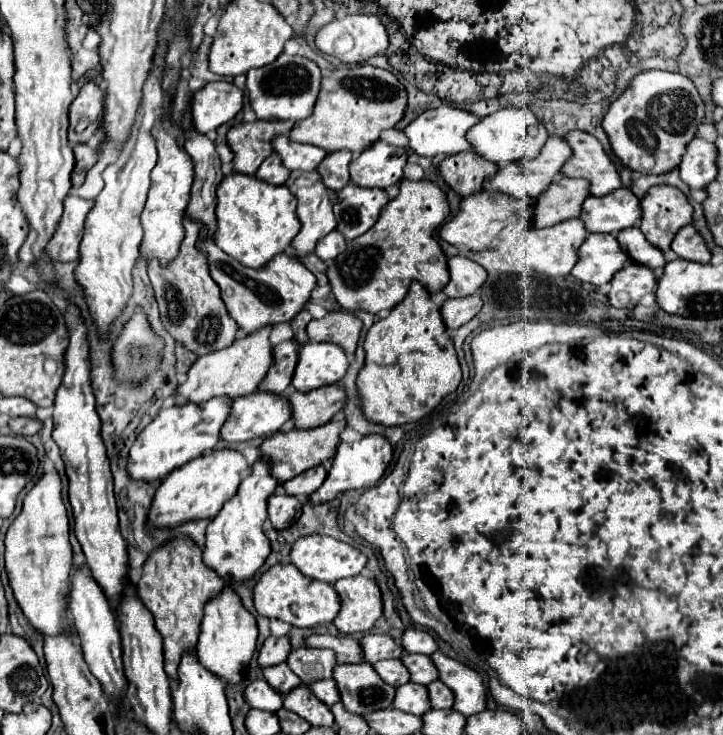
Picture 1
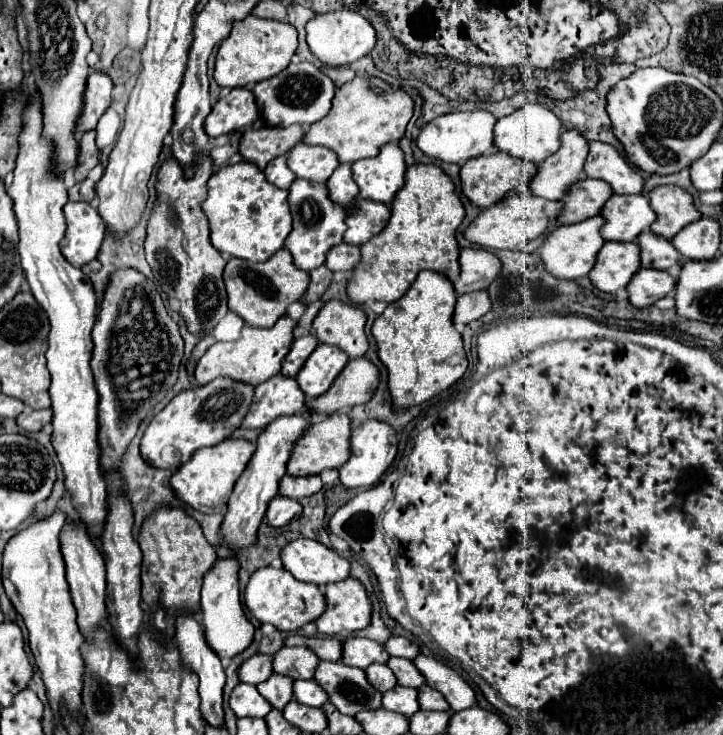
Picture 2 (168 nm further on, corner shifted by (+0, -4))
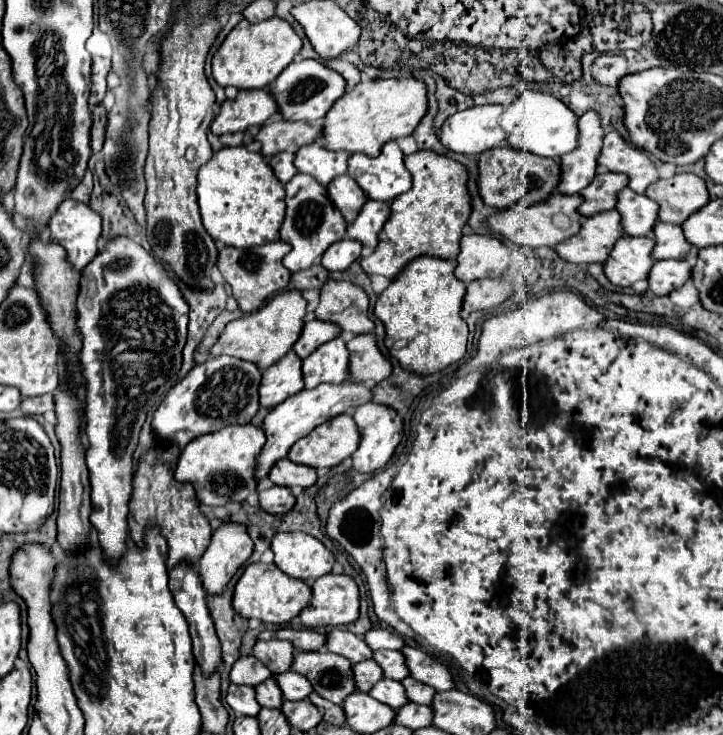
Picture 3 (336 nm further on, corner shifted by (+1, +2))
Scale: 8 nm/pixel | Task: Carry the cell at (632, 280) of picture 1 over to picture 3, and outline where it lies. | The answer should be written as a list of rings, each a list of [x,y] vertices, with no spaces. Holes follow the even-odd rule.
[[[657,261],[649,271],[649,291],[653,295],[669,295],[673,289],[687,283],[691,267],[687,261]]]

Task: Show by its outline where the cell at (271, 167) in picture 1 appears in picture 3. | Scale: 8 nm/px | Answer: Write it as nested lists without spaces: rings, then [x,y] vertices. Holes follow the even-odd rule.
[[[281,151],[281,153],[277,153],[277,155],[271,157],[269,165],[271,165],[275,177],[277,177],[281,183],[291,181],[291,177],[297,173],[297,169],[295,169],[295,165],[293,165],[293,159],[295,159],[295,155],[293,155],[291,151]]]

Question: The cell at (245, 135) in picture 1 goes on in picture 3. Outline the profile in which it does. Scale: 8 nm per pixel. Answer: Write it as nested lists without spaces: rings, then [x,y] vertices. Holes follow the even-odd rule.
[[[275,121],[263,125],[255,135],[255,141],[261,143],[261,155],[271,157],[285,149],[299,149],[303,143],[313,143],[321,137],[319,125],[309,125],[305,121]]]

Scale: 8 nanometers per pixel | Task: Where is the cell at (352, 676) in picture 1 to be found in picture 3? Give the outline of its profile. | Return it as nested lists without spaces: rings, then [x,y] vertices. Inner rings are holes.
[[[327,649],[295,653],[293,671],[305,675],[323,699],[337,705],[343,705],[343,701],[357,691],[351,663]]]

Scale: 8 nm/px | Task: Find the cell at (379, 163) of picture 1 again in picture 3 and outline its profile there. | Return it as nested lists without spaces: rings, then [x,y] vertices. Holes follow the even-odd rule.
[[[387,141],[377,157],[353,153],[347,173],[359,183],[369,199],[393,201],[397,195],[411,189],[411,173],[395,141]]]

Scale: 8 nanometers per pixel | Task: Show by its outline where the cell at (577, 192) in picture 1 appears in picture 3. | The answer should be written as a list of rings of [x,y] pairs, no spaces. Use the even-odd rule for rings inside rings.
[[[611,171],[597,173],[595,179],[591,181],[591,185],[587,185],[579,193],[583,197],[583,203],[577,209],[579,215],[591,217],[595,213],[615,209],[617,193],[619,193],[619,189],[625,189],[625,187],[627,187],[627,177],[623,177],[619,173],[611,173]]]

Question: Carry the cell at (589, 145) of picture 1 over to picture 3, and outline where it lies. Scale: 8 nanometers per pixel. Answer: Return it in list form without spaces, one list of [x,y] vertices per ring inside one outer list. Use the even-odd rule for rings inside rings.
[[[609,131],[605,135],[601,153],[597,157],[597,165],[599,165],[599,169],[627,175],[629,187],[635,193],[645,193],[645,189],[655,179],[659,179],[653,159],[647,153],[643,153],[641,149],[623,141],[617,131]]]

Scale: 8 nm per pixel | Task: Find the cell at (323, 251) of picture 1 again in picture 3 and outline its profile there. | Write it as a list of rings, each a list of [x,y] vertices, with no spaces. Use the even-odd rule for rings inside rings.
[[[341,239],[327,249],[321,263],[327,271],[345,271],[359,257],[361,257],[361,243],[351,239]]]

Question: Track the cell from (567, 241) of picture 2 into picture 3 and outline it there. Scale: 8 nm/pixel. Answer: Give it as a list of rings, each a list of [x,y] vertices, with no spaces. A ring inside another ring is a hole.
[[[615,209],[603,211],[595,217],[581,219],[579,233],[555,245],[555,251],[567,263],[603,263],[611,251],[611,245],[615,245],[621,235],[623,231],[619,229],[619,213]]]

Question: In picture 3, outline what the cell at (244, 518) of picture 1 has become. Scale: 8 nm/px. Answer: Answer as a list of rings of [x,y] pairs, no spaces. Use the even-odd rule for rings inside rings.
[[[343,381],[341,385],[319,385],[311,391],[303,389],[295,397],[289,397],[287,401],[283,401],[283,405],[277,405],[275,409],[271,409],[269,415],[265,417],[265,421],[263,421],[263,431],[265,431],[267,441],[265,441],[265,445],[263,445],[263,449],[257,457],[259,461],[257,461],[257,467],[255,467],[255,479],[261,481],[263,477],[267,477],[271,467],[279,459],[287,457],[293,443],[299,441],[301,437],[309,435],[317,425],[345,413],[345,409],[349,409],[349,407],[359,407],[359,405],[367,403],[369,399],[371,399],[371,391],[365,385]]]

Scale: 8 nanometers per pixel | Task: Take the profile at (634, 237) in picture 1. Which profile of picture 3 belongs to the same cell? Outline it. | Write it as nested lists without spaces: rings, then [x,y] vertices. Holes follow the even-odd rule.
[[[657,223],[653,227],[653,237],[655,237],[655,247],[651,257],[655,261],[661,259],[685,259],[689,253],[691,245],[685,241],[683,231],[679,225],[671,223]]]

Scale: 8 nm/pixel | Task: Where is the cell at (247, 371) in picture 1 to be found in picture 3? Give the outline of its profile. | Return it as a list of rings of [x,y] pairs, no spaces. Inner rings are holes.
[[[285,291],[275,295],[271,301],[267,301],[259,311],[251,313],[249,317],[241,317],[227,323],[217,343],[211,347],[211,355],[213,357],[231,355],[237,359],[245,359],[259,365],[259,369],[271,367],[281,357],[285,357],[287,351],[293,347],[293,343],[299,339],[303,329],[305,307],[307,301],[297,291]]]

